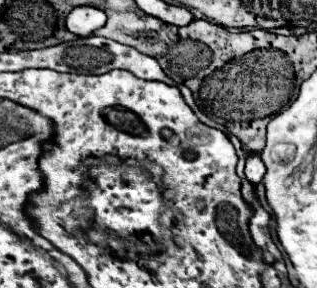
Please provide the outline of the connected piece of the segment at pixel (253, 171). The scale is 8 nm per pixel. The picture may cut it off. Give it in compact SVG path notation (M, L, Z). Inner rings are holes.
M255 151L255 153L247 155L245 177L247 177L253 185L257 185L257 183L263 179L263 175L265 175L265 163L263 163L263 159L261 159L261 153Z

